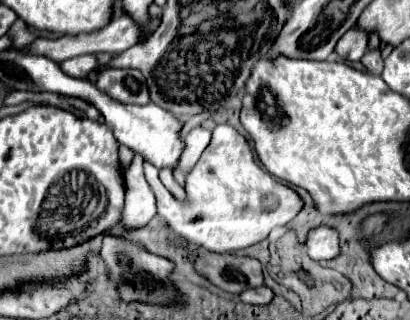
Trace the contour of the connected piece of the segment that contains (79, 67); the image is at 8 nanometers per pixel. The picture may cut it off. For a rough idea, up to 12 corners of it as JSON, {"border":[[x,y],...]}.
{"border":[[80,55],[58,63],[70,77],[86,77],[96,69],[94,55]]}

